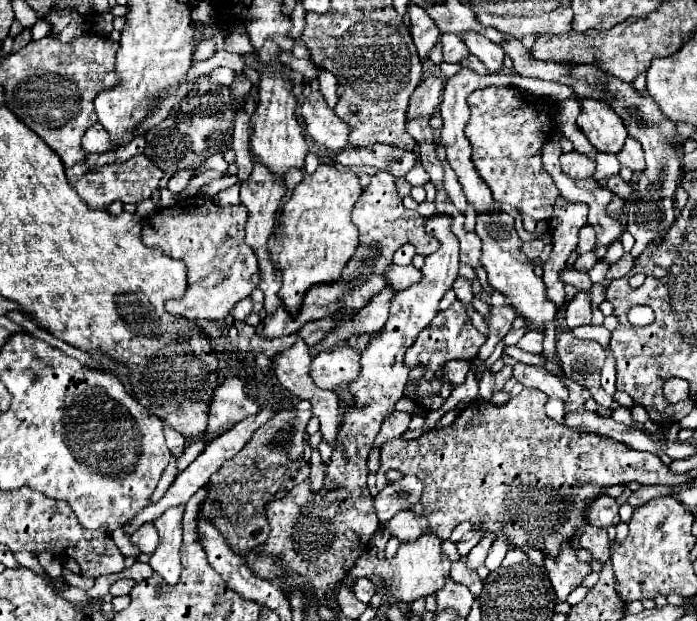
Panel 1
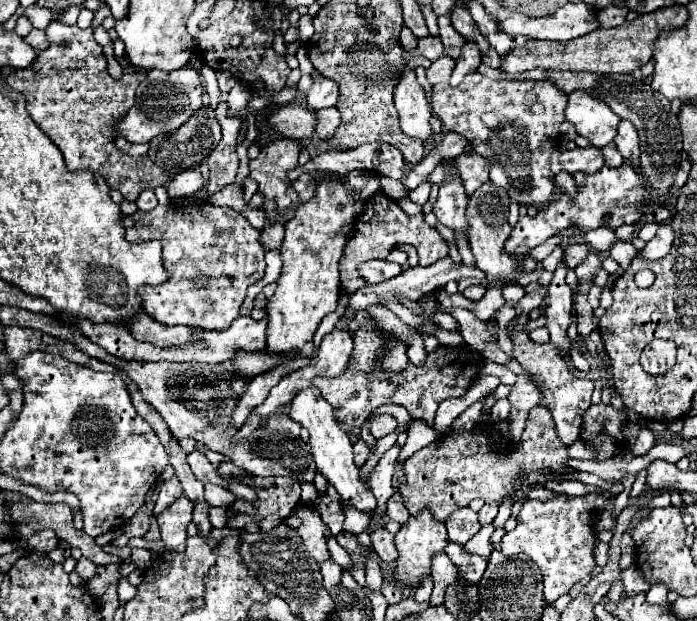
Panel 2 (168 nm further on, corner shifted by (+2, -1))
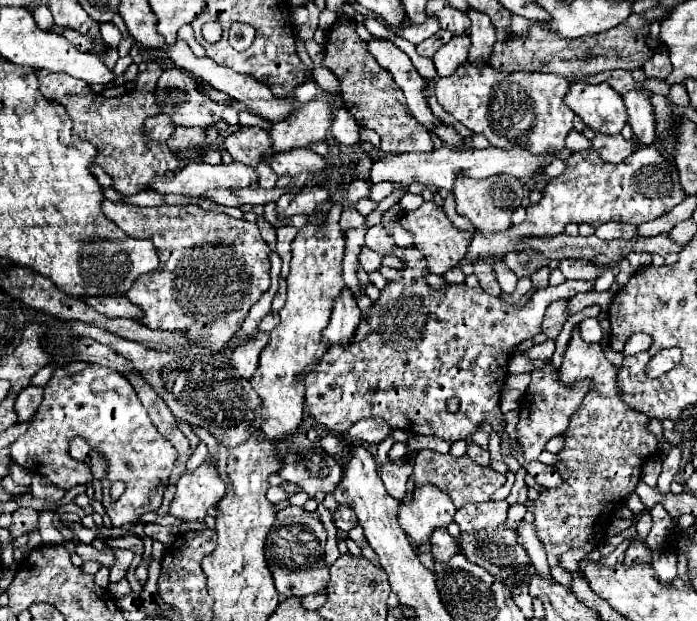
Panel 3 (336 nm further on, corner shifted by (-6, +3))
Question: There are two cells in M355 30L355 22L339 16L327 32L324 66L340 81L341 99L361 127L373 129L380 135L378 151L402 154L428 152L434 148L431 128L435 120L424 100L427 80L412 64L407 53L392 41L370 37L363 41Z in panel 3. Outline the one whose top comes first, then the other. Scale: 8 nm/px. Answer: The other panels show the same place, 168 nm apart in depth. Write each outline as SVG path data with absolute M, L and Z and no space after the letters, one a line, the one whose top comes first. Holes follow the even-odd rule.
M339 16L327 32L327 47L324 52L324 66L340 81L341 99L361 127L373 129L380 135L378 151L402 154L428 152L434 148L431 130L419 123L409 112L406 96L396 85L392 74L380 67L369 54L365 41L358 37L355 22Z
M370 37L365 43L369 54L373 55L380 67L392 74L396 85L404 92L409 112L431 130L435 117L423 95L427 80L418 73L409 55L392 41L383 38Z

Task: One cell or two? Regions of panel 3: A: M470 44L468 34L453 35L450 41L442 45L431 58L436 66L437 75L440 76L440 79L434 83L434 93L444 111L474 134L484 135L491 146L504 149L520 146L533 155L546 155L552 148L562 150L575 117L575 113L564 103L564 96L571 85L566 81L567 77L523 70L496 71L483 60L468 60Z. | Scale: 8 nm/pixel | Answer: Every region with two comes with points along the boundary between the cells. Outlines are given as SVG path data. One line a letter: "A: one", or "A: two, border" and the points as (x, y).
A: two, border (467, 60), (462, 62), (447, 76), (440, 77)

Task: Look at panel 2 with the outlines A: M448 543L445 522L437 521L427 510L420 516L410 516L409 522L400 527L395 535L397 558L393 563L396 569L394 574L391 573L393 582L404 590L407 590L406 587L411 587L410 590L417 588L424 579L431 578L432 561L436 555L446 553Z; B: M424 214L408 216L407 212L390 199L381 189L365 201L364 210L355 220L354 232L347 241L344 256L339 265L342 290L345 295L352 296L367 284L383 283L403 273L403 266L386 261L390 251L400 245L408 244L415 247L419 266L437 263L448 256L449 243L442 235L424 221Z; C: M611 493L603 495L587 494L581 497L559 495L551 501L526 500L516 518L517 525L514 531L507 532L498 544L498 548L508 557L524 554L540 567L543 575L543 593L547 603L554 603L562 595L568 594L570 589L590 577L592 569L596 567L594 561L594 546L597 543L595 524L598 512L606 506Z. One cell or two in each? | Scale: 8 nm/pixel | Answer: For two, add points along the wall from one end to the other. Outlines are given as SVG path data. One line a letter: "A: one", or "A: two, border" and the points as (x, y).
A: one
B: two, border (385, 260), (366, 260), (358, 267), (359, 274), (367, 283)
C: one

